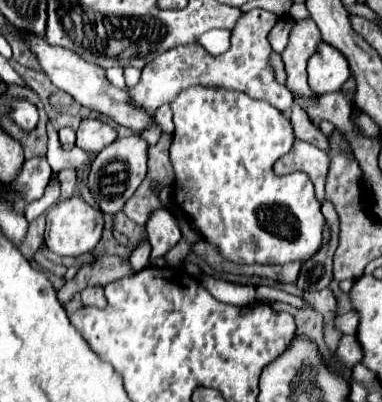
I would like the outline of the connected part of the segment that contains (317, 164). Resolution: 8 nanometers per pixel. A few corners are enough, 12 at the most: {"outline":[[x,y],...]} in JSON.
{"outline":[[306,141],[274,165],[278,175],[308,173],[316,199],[324,203],[330,167],[326,153]]}

